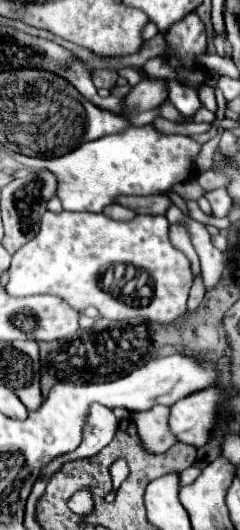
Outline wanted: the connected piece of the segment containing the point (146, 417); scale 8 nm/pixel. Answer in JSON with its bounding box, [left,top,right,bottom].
[133,405,177,455]

